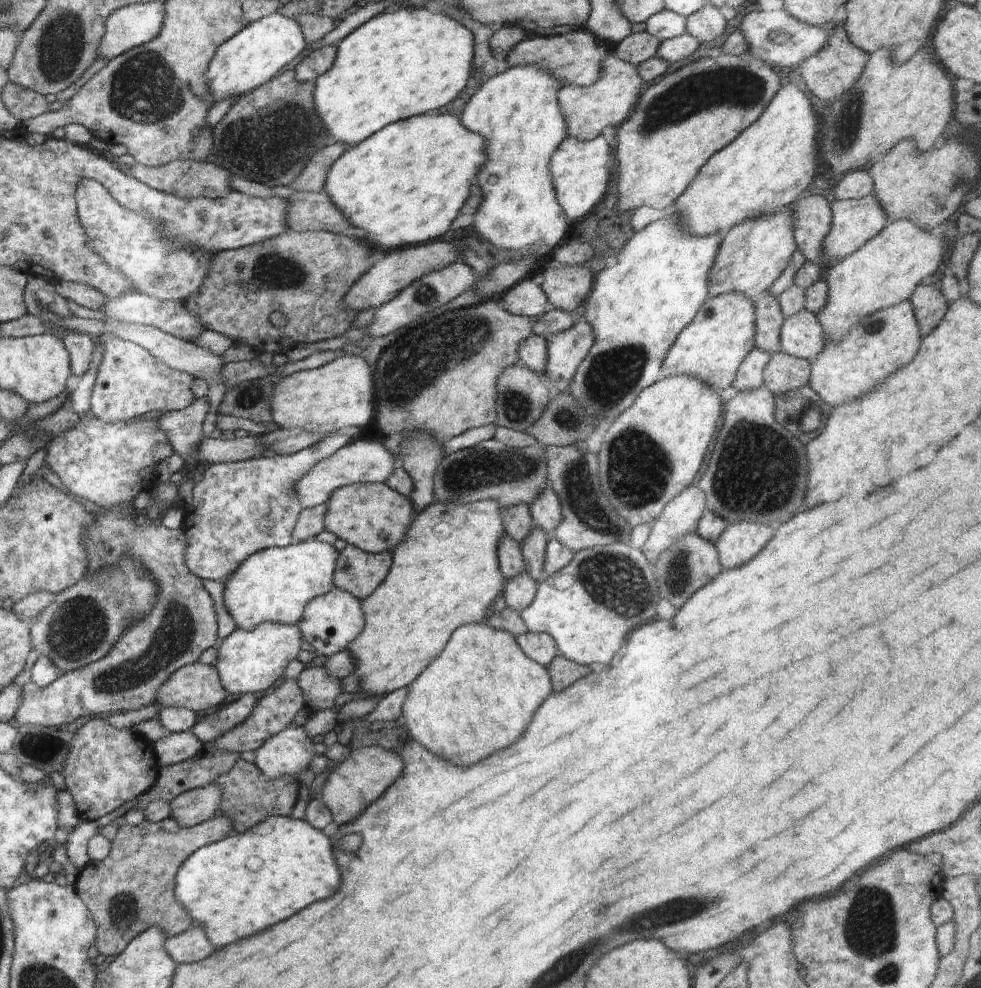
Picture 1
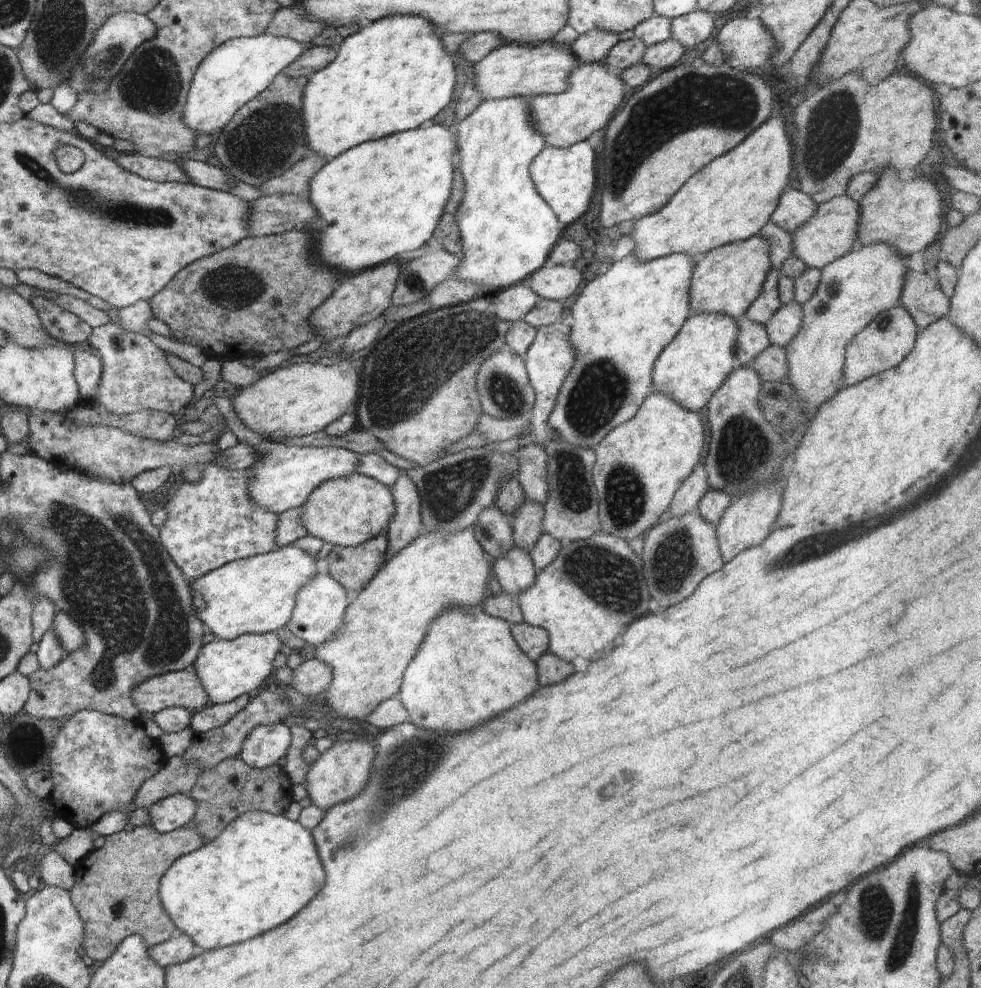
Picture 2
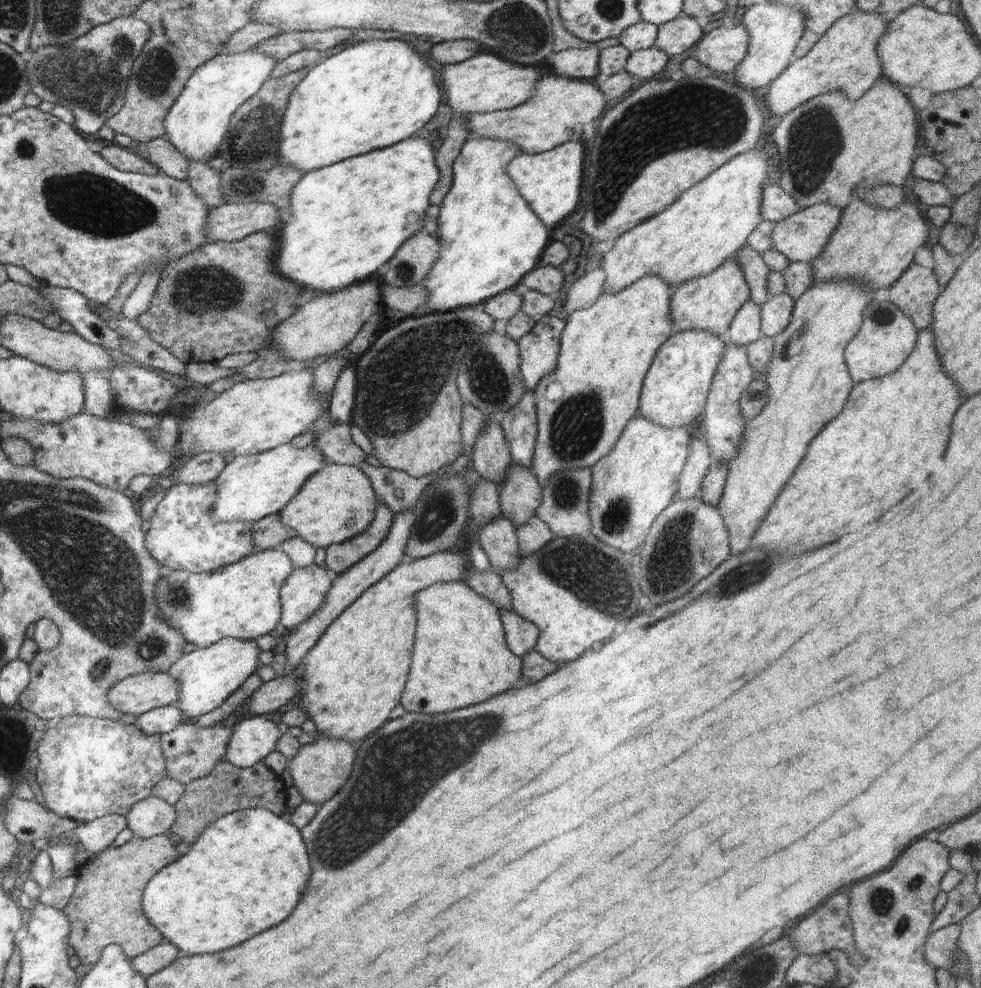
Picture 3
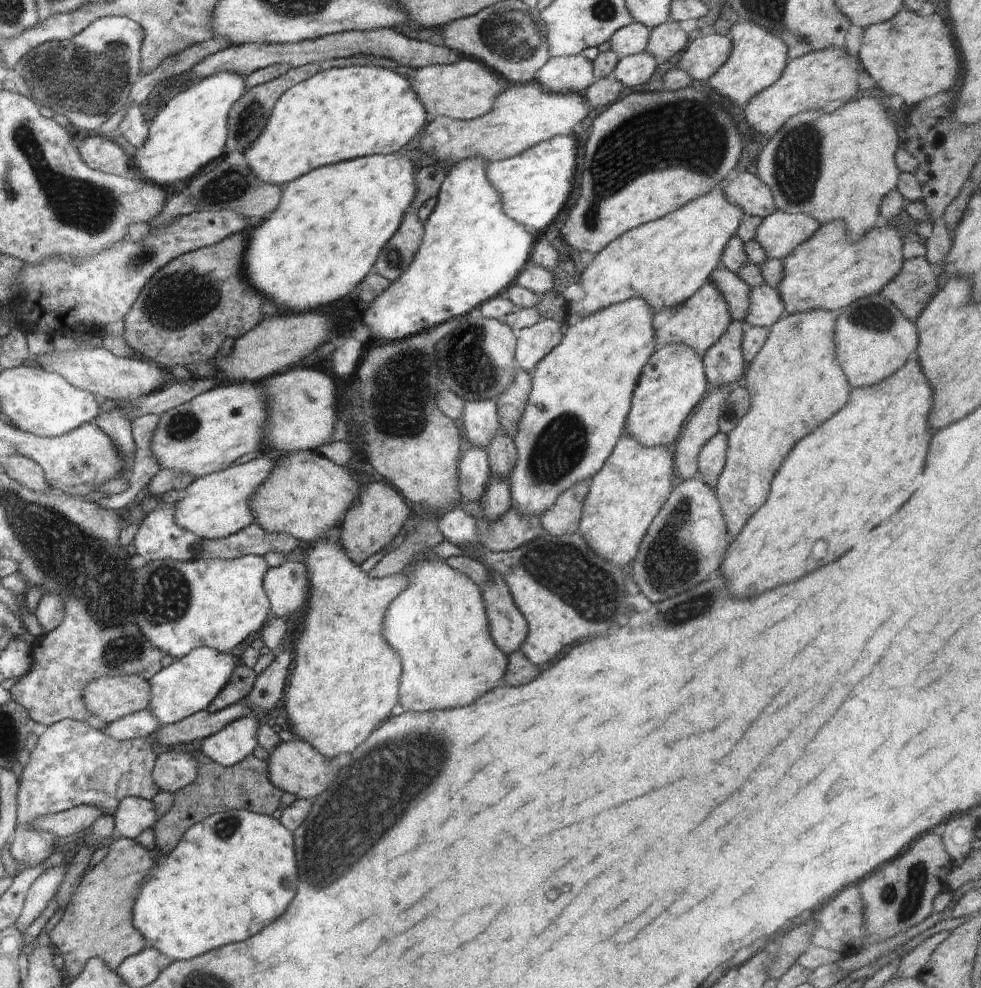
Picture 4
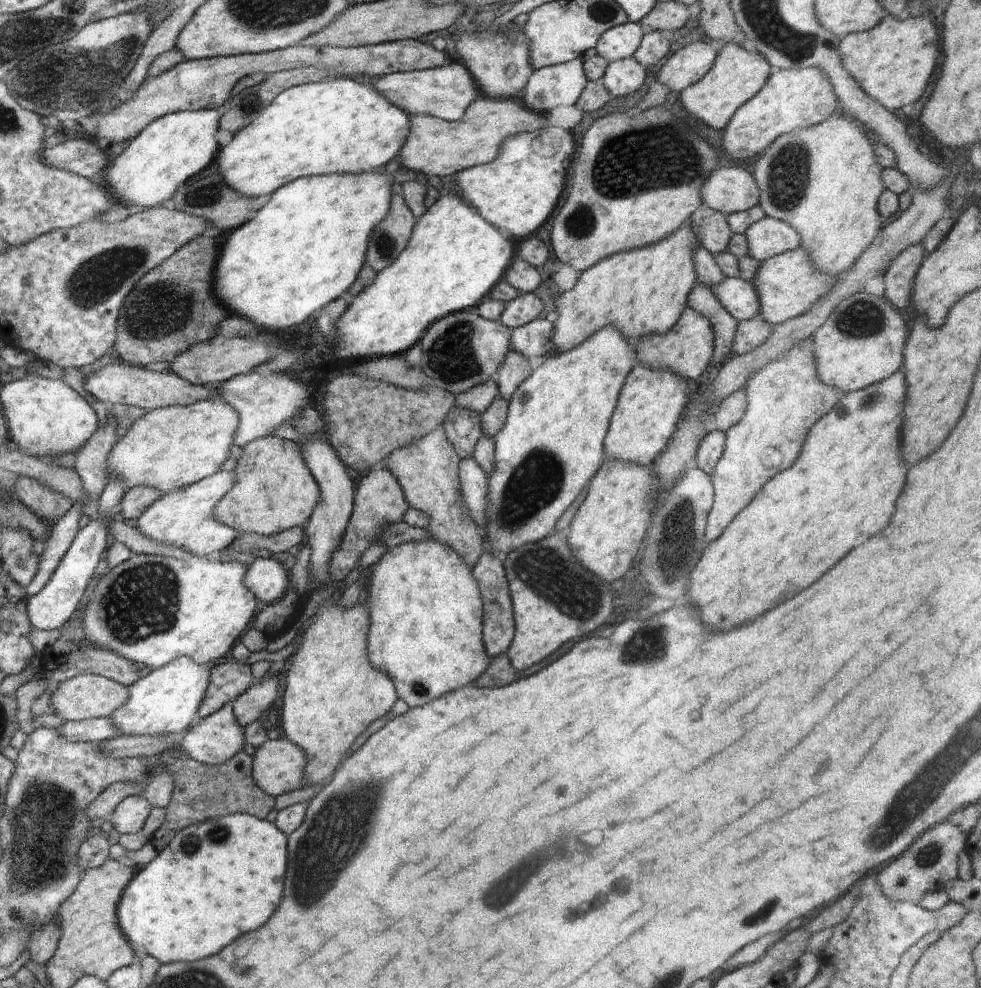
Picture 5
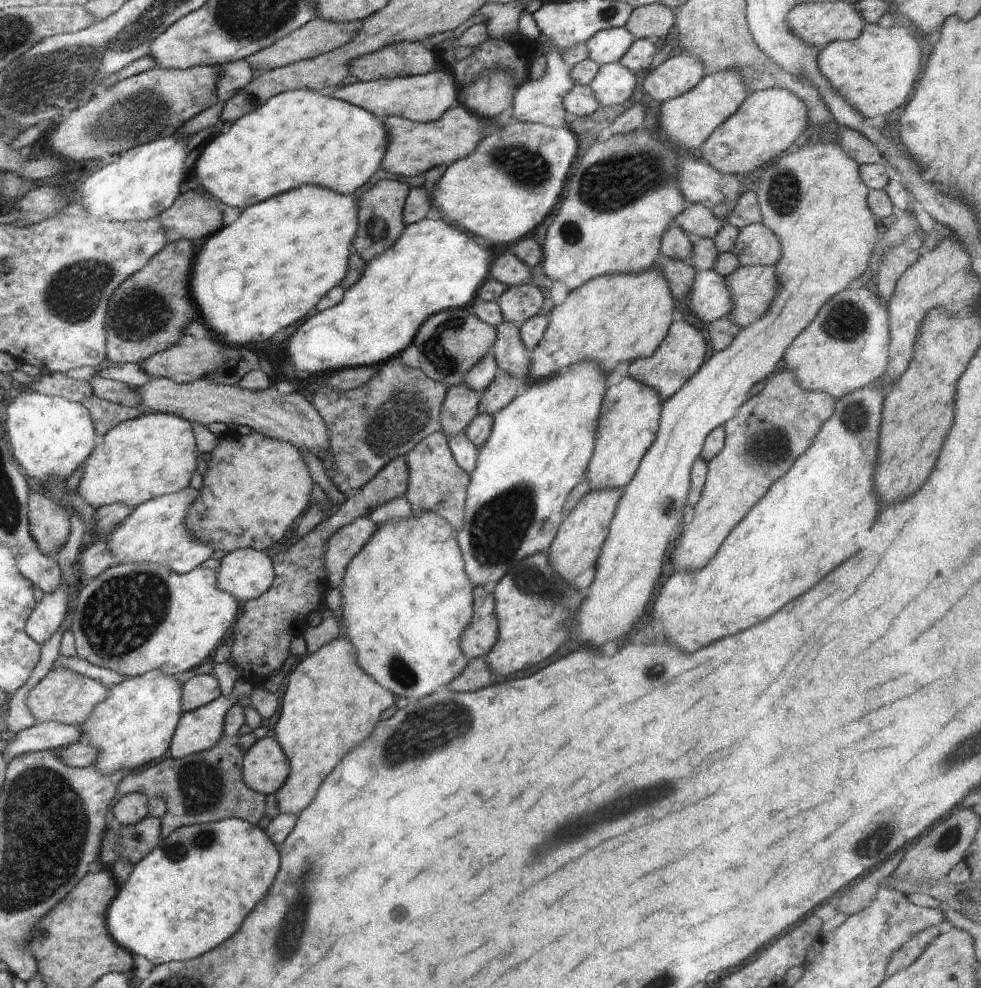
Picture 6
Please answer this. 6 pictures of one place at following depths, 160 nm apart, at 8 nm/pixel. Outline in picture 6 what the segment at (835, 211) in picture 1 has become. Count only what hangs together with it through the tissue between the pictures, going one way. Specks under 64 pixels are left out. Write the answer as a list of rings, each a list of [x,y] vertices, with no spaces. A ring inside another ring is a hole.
[[[751,224],[741,228],[730,252],[742,267],[774,266],[780,261],[781,244],[766,225]]]

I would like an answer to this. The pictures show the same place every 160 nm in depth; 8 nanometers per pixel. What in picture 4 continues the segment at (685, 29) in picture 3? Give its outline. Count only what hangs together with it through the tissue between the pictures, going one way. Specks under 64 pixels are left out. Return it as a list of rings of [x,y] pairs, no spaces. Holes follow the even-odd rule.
[[[668,19],[651,29],[645,51],[650,53],[659,65],[674,54],[678,56],[682,53],[688,44],[687,40],[687,32],[680,28],[680,23]]]

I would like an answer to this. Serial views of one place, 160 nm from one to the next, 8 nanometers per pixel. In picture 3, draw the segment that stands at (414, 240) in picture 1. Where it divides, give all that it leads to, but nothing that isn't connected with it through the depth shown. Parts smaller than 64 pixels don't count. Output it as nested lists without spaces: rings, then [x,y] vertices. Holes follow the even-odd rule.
[[[411,137],[406,140],[401,140],[391,147],[373,150],[369,153],[343,160],[327,167],[322,167],[307,173],[302,174],[298,184],[294,186],[289,209],[291,216],[288,221],[283,223],[275,230],[277,236],[277,251],[275,252],[275,270],[282,276],[294,281],[297,285],[304,289],[317,290],[323,293],[333,293],[350,285],[362,283],[370,278],[377,276],[377,270],[391,260],[395,255],[396,249],[400,248],[406,239],[412,238],[416,231],[419,231],[423,226],[423,216],[425,210],[430,204],[430,195],[432,189],[435,188],[437,180],[439,179],[439,169],[436,167],[435,154],[432,149],[434,145],[424,139]]]

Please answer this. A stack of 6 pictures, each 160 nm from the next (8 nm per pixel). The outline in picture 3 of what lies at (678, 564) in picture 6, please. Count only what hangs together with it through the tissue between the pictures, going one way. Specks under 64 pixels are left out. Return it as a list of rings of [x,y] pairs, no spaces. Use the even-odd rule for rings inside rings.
[[[821,281],[820,285],[808,287],[795,300],[790,322],[773,338],[772,358],[763,375],[768,385],[768,402],[764,403],[762,412],[754,420],[747,422],[740,454],[728,466],[726,484],[717,502],[729,534],[732,553],[748,549],[756,529],[774,504],[784,482],[804,458],[810,440],[842,412],[854,384],[845,363],[845,348],[860,328],[863,310],[872,300],[871,295],[867,287],[862,289],[853,281]]]

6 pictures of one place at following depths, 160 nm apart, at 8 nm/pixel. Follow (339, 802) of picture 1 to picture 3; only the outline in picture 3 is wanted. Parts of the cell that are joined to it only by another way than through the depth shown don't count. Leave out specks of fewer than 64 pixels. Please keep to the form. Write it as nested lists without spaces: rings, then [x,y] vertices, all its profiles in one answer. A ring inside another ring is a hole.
[[[317,737],[313,743],[302,745],[299,751],[288,760],[288,772],[292,776],[294,786],[304,801],[320,806],[347,781],[350,774],[357,747],[345,740]]]

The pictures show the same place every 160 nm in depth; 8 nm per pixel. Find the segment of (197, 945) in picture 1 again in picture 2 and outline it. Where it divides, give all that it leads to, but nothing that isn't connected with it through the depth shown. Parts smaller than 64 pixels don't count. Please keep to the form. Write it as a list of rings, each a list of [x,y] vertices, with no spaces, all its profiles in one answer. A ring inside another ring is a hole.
[[[176,933],[166,942],[151,947],[148,954],[150,954],[153,961],[166,969],[167,966],[186,962],[192,957],[194,946],[195,942],[189,936]]]

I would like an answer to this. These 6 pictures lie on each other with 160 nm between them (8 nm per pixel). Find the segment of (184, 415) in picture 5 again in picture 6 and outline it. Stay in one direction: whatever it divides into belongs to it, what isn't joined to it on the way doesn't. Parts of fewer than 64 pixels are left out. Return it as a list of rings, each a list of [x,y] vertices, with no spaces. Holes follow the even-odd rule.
[[[142,411],[139,417],[113,426],[83,465],[77,494],[88,506],[97,509],[120,503],[133,509],[147,500],[188,487],[196,466],[196,442],[186,418]]]

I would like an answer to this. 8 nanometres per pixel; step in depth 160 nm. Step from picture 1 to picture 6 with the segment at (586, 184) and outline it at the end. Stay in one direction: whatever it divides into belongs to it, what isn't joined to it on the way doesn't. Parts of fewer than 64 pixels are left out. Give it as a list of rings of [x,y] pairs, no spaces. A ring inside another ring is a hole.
[[[515,121],[503,126],[498,132],[484,137],[471,155],[447,166],[446,172],[429,194],[431,215],[439,217],[445,223],[470,234],[488,246],[512,244],[530,236],[532,230],[554,210],[576,152],[576,135],[567,126],[549,127],[528,121]]]

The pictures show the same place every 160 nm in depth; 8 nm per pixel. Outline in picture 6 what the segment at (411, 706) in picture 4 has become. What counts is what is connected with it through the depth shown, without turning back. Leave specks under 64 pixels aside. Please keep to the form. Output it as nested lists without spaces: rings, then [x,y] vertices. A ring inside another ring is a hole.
[[[434,511],[421,512],[420,516],[403,519],[394,519],[388,522],[376,523],[376,530],[366,541],[366,544],[358,551],[358,554],[346,565],[341,590],[341,606],[339,616],[344,626],[344,636],[354,645],[359,667],[369,674],[380,686],[387,688],[396,698],[404,696],[408,700],[418,700],[427,694],[434,692],[437,688],[448,687],[452,679],[459,675],[469,661],[461,649],[461,636],[464,635],[468,623],[473,615],[473,584],[464,570],[464,561],[457,541],[457,532],[445,518]]]

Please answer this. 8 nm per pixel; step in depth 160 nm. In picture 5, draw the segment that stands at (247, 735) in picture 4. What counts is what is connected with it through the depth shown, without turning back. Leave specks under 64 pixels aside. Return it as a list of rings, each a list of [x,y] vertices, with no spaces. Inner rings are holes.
[[[226,704],[214,715],[207,716],[205,719],[195,720],[190,729],[186,730],[184,738],[179,742],[182,750],[195,761],[201,763],[219,765],[228,762],[246,744],[244,728],[237,720],[234,713],[234,704]]]

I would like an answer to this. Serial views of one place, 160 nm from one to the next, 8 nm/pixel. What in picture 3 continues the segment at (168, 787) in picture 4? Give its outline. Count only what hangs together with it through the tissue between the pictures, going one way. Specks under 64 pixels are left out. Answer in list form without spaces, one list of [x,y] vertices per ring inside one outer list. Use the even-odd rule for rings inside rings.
[[[183,720],[170,732],[162,735],[162,749],[165,762],[167,762],[168,777],[182,782],[185,786],[192,779],[202,779],[212,772],[215,764],[222,760],[226,752],[233,722],[214,725],[213,727],[201,727],[196,722]]]

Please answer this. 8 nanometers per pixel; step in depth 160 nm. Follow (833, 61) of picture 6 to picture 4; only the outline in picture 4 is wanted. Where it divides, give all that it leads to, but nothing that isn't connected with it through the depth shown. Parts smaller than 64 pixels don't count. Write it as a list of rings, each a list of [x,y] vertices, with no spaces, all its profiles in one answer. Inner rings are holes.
[[[902,8],[890,20],[864,29],[858,56],[864,70],[874,78],[877,93],[902,96],[904,102],[912,106],[956,84],[960,72],[956,48],[950,28],[940,15],[932,13],[921,17]]]

